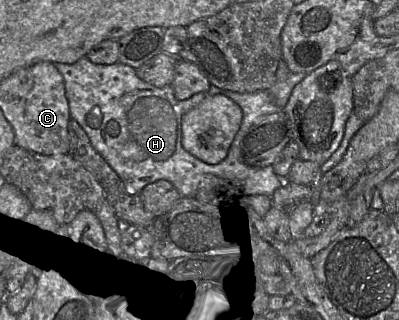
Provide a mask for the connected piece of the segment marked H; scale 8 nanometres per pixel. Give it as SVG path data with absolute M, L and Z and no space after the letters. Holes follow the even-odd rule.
M82 57L73 64L53 64L64 80L70 118L79 123L87 134L92 147L119 176L127 194L138 195L148 184L158 180L166 180L175 187L181 198L190 198L194 197L200 188L200 183L207 176L217 176L226 180L224 186L228 186L241 202L269 201L270 203L276 189L284 183L283 179L274 173L272 166L251 169L241 159L241 143L249 129L260 120L265 119L266 116L283 109L294 87L308 75L291 72L283 60L279 63L276 71L276 82L269 91L238 93L211 85L206 93L197 93L185 100L176 99L172 85L158 88L146 83L137 76L135 69L121 62L110 65L94 64L87 57ZM214 95L224 95L236 103L242 110L242 121L225 158L218 164L209 165L198 160L182 147L181 120L183 115L198 106L206 96Z

